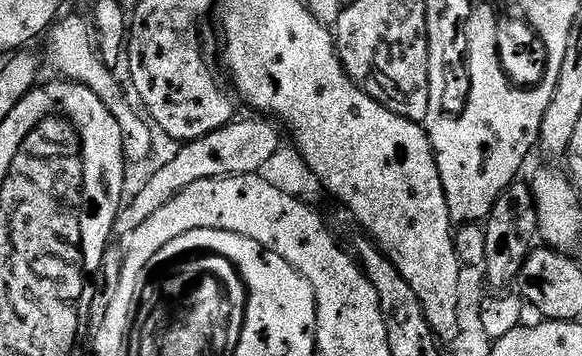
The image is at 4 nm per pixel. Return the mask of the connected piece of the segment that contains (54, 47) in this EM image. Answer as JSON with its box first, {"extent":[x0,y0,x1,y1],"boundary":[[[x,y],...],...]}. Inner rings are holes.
{"extent":[45,16,154,158],"boundary":[[[79,16],[58,19],[48,29],[45,36],[45,39],[47,38],[45,42],[47,64],[53,71],[63,75],[60,77],[63,77],[66,81],[87,86],[103,102],[103,106],[107,106],[107,110],[111,110],[111,114],[115,118],[115,122],[119,122],[119,130],[123,134],[123,150],[126,157],[133,158],[133,156],[145,155],[148,157],[152,153],[154,129],[143,119],[142,113],[135,107],[130,93],[128,91],[125,93],[121,89],[120,82],[112,73],[114,71],[101,60],[92,36],[90,23],[86,19],[84,21]],[[128,95],[131,101],[129,101]],[[132,103],[135,109],[133,109]]]}

